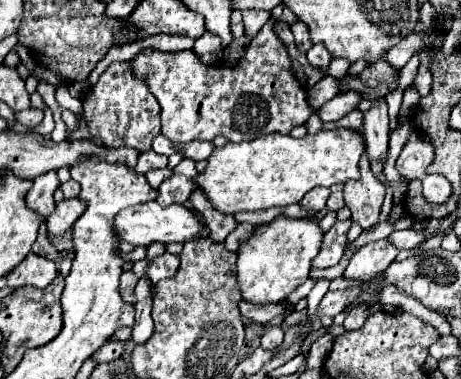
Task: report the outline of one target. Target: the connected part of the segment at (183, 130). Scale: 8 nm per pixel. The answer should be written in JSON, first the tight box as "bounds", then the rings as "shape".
{"bounds":[132,17,312,143],"shape":[[[272,17],[252,39],[246,55],[234,69],[204,65],[192,51],[140,51],[132,67],[138,77],[146,79],[162,107],[162,135],[174,143],[212,141],[214,137],[240,143],[276,131],[288,133],[292,127],[304,125],[312,115],[312,107],[292,71],[288,47],[276,35],[274,25],[276,19]]]}

